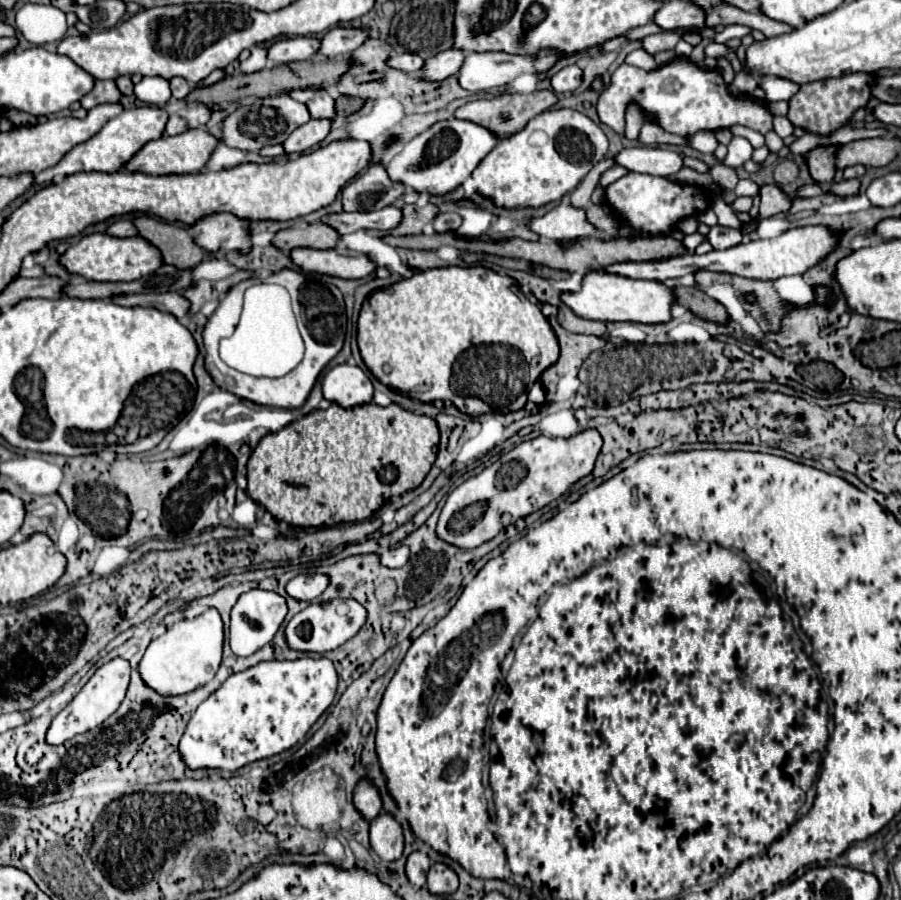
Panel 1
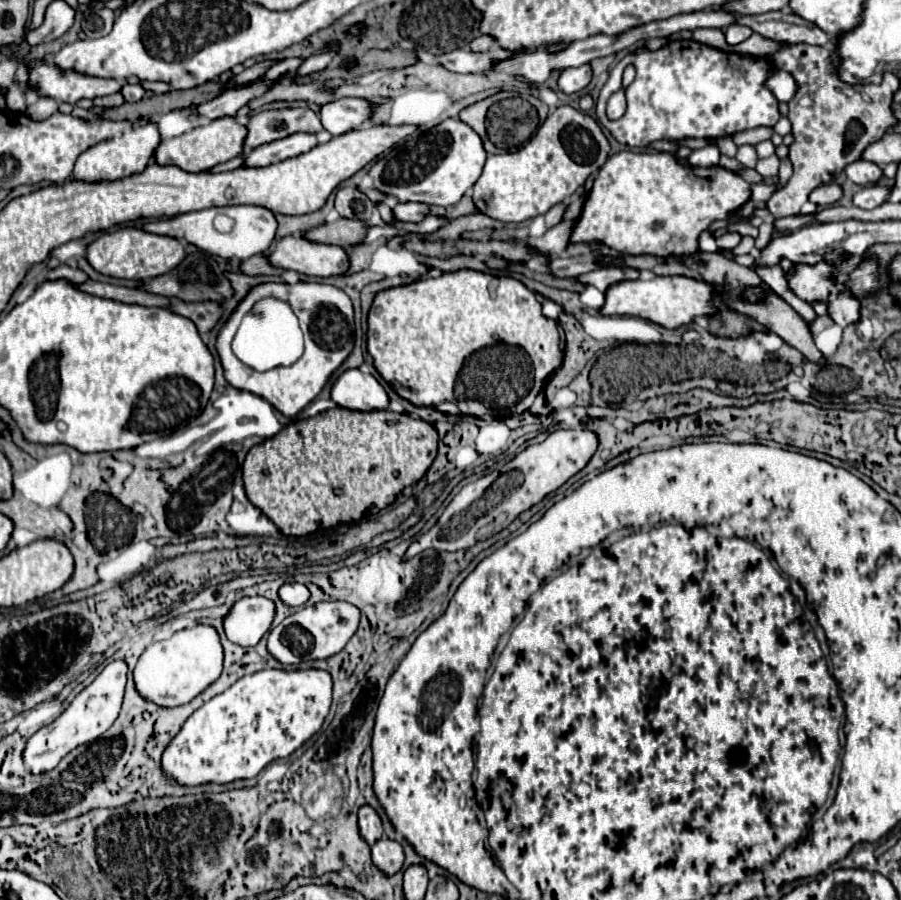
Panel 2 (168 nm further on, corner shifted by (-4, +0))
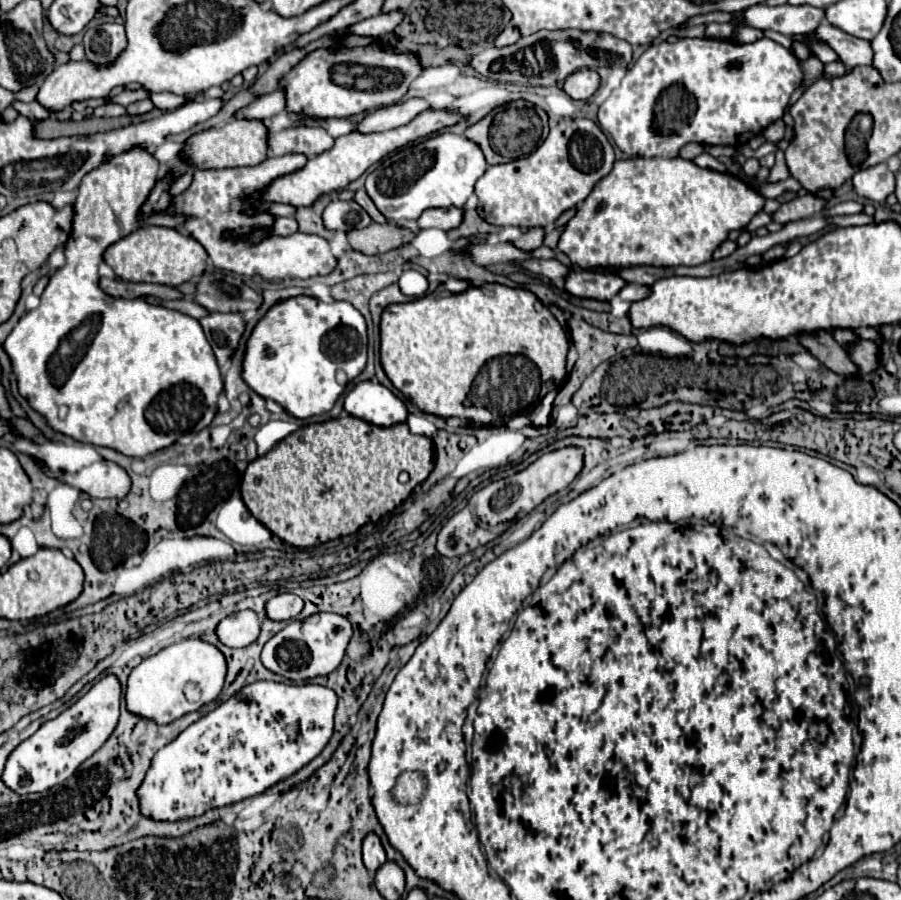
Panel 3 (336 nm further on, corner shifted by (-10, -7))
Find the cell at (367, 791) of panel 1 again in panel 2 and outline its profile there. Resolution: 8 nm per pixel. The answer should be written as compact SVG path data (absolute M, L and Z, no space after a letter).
M363 805L359 809L359 833L361 837L373 845L377 839L383 837L383 825L381 825L381 817L377 815L377 811L371 805Z

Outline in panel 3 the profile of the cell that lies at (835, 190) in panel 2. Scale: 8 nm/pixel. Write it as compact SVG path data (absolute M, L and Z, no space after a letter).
M811 194L797 196L789 202L783 202L781 208L771 214L771 220L779 222L779 224L787 224L787 222L801 220L805 216L811 216L811 214L819 214L823 208L825 208L825 200L821 200L821 198L815 198Z

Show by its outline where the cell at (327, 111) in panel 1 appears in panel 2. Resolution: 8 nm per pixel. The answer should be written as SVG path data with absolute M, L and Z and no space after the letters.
M337 99L321 105L319 117L323 129L331 135L343 135L347 131L361 129L361 125L369 119L369 105L365 99Z

